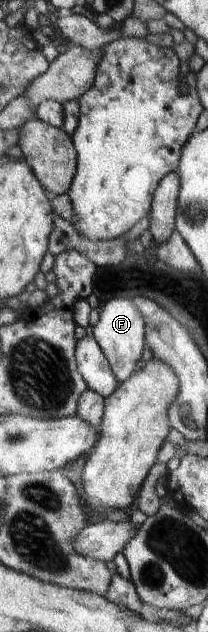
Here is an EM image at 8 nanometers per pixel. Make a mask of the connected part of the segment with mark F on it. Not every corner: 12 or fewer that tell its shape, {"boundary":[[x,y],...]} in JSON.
{"boundary":[[131,299],[99,307],[93,336],[119,383],[145,348],[142,314]]}

